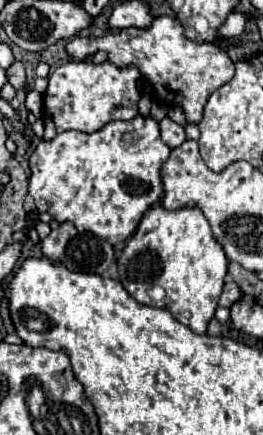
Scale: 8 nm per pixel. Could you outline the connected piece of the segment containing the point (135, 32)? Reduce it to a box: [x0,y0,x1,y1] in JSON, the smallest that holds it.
[66,16,234,124]

